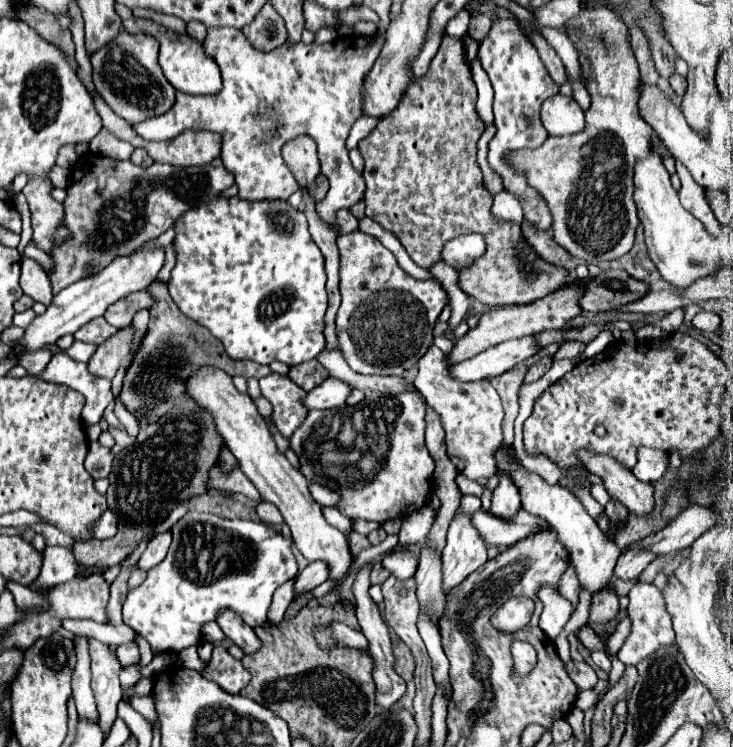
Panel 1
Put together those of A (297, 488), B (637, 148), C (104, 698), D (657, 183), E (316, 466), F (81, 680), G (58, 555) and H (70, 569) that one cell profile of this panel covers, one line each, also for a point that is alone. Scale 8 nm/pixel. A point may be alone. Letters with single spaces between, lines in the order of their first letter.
A
B
C
D
E
F
G H

